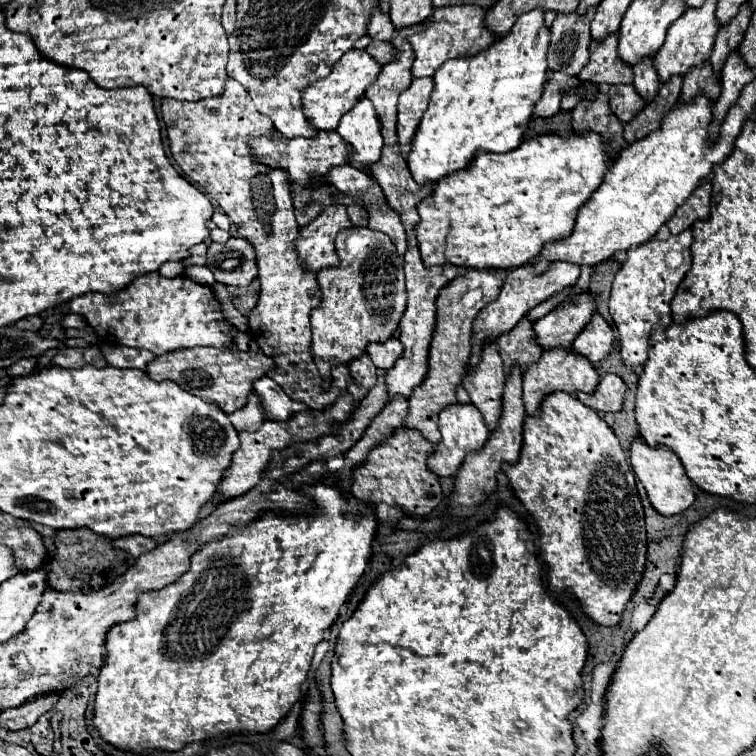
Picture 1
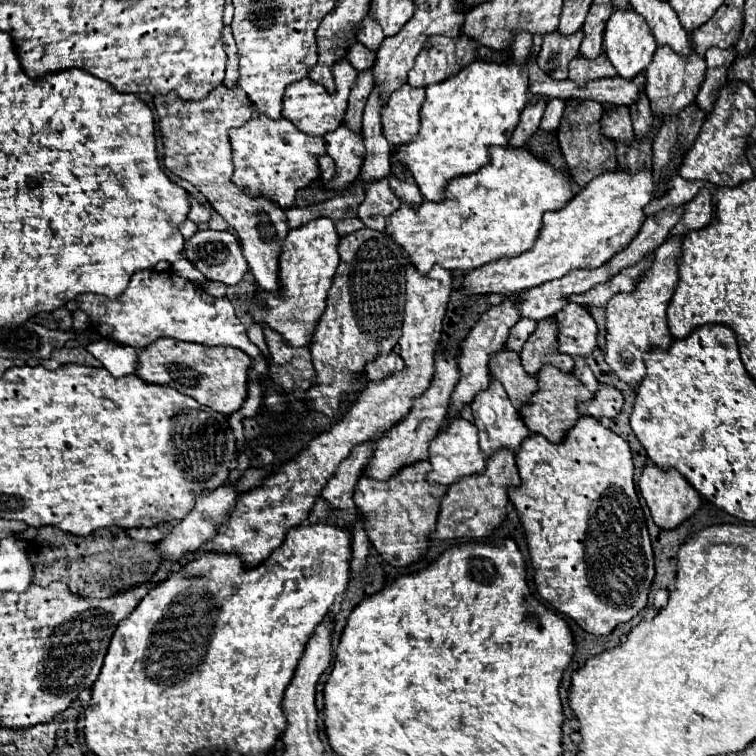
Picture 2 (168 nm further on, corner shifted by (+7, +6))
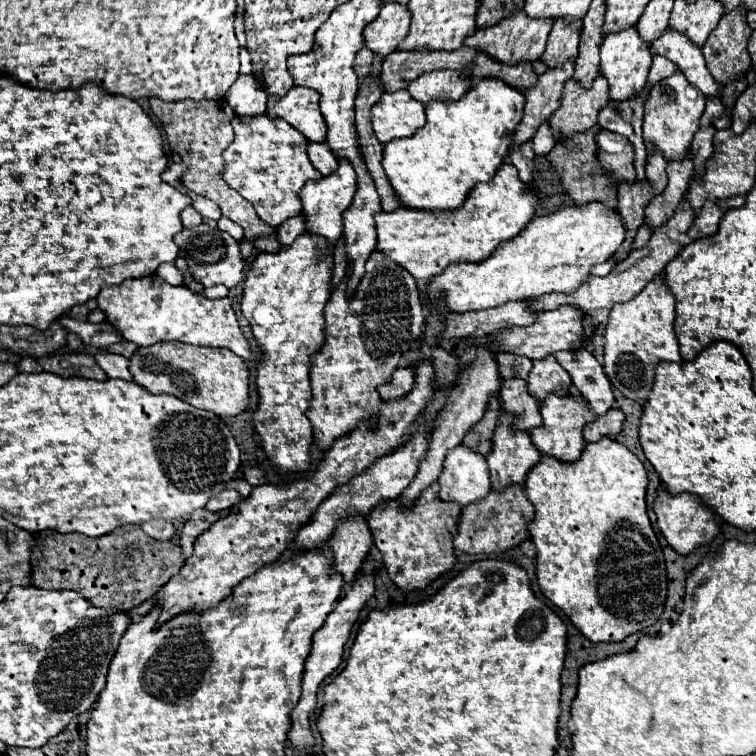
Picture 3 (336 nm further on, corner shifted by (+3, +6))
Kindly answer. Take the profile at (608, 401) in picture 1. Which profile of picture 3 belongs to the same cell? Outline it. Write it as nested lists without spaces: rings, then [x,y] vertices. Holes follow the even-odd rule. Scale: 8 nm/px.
[[[609,409],[605,415],[587,423],[587,427],[583,429],[585,441],[597,441],[597,437],[601,437],[601,435],[615,437],[623,427],[623,419],[625,419],[625,415],[621,409]]]

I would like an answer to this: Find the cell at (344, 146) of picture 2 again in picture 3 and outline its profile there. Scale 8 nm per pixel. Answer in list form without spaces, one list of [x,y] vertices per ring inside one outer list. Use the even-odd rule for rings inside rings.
[[[339,159],[339,169],[331,173],[329,177],[321,177],[319,181],[307,181],[301,189],[301,201],[303,201],[303,215],[307,219],[307,231],[315,235],[323,235],[333,245],[343,231],[343,211],[351,205],[353,195],[357,191],[357,173],[351,163],[345,159]]]

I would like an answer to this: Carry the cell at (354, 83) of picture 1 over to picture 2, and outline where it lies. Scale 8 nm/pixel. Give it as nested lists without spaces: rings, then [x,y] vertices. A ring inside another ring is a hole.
[[[341,59],[335,67],[335,85],[337,85],[337,91],[331,95],[325,91],[325,87],[309,81],[307,77],[301,79],[301,81],[295,81],[293,85],[289,85],[285,89],[285,95],[283,95],[283,109],[281,109],[281,115],[285,119],[289,119],[293,125],[297,125],[303,133],[307,135],[315,135],[315,137],[323,137],[325,133],[331,133],[335,131],[339,125],[341,125],[341,117],[347,109],[347,97],[349,97],[349,91],[351,91],[351,85],[353,81],[357,79],[357,73],[347,59]]]

